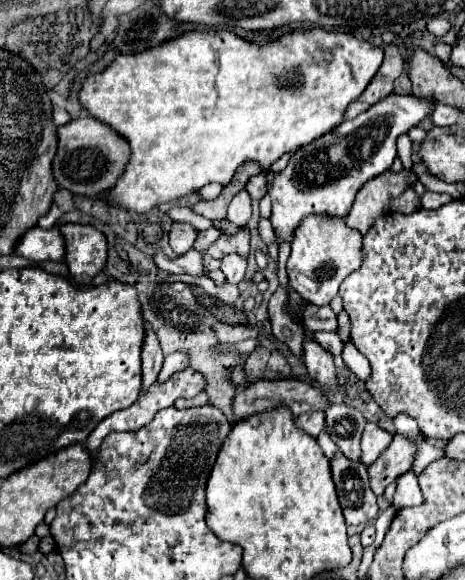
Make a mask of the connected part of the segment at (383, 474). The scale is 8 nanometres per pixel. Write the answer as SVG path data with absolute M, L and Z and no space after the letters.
M394 435L394 441L380 453L380 457L368 467L370 487L376 495L382 495L384 489L402 473L406 473L414 461L414 443L404 435Z

